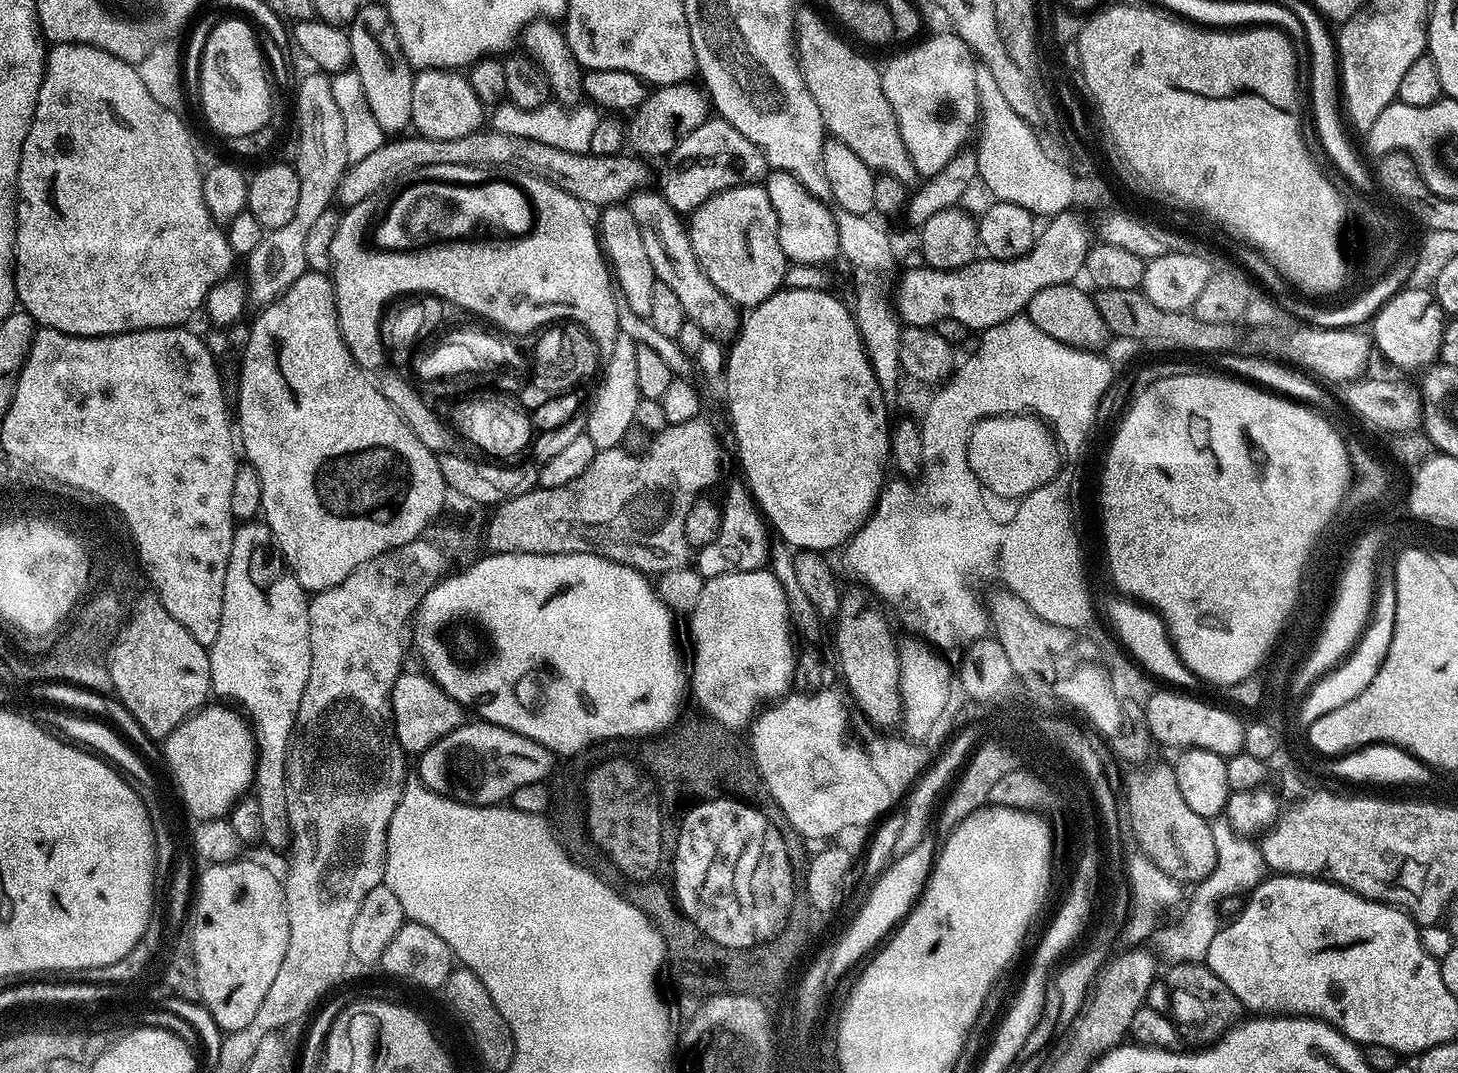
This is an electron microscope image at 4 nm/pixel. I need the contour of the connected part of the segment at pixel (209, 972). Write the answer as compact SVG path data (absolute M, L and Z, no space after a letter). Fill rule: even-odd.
M241 858L225 864L210 864L198 876L200 917L197 919L196 952L200 964L201 988L204 992L204 1007L214 1018L221 1033L242 1030L254 1018L266 990L274 983L274 977L286 955L286 942L290 942L290 922L286 918L284 885L281 877L275 876L264 864Z

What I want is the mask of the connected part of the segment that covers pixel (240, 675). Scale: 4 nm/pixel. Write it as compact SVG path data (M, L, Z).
M241 523L226 566L222 622L208 657L212 692L225 696L220 698L239 706L251 718L257 746L254 799L262 810L263 843L272 848L287 849L292 839L286 814L286 754L302 690L310 678L309 599L309 593L274 551L267 524Z

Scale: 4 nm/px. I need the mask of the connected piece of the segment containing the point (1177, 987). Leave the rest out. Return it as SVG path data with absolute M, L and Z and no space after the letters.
M1205 963L1173 964L1167 970L1169 972L1164 976L1164 980L1171 992L1170 1014L1181 1031L1192 1032L1202 1044L1212 1044L1221 1039L1241 1019L1243 1004Z

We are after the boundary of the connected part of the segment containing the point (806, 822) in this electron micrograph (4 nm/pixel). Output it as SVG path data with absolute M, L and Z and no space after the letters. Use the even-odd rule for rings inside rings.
M826 691L785 695L765 707L750 728L750 756L764 780L767 795L775 800L777 809L788 819L791 831L809 841L836 836L847 828L860 828L863 824L875 825L881 819L879 816L894 804L885 783L871 766L869 753L863 747L860 749L858 745L851 744L845 737L844 723L848 716L844 713L843 702L834 693Z

